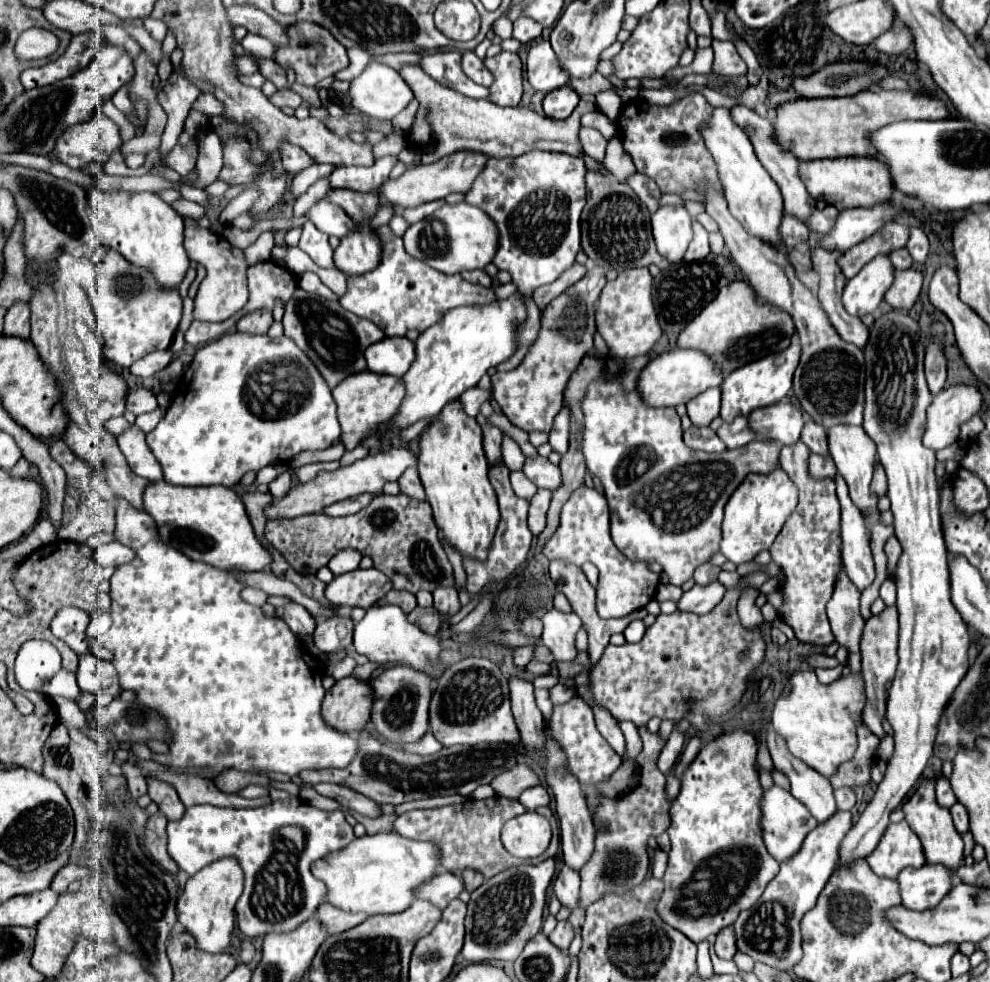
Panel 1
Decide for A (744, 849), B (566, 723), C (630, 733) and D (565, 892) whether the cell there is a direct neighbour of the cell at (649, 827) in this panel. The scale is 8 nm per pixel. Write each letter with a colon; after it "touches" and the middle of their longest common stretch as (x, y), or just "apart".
A: touches (669, 815)
B: touches (597, 803)
C: touches (641, 743)
D: touches (579, 888)

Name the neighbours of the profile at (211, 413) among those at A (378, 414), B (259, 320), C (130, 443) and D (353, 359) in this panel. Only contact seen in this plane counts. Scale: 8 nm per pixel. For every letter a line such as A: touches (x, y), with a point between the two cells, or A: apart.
A: touches (337, 414)
B: touches (250, 332)
C: touches (154, 456)
D: touches (310, 359)

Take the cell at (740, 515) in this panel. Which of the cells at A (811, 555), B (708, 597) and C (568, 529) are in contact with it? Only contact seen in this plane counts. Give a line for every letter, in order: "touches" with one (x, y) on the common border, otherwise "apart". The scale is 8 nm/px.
A: touches (793, 509)
B: apart
C: apart

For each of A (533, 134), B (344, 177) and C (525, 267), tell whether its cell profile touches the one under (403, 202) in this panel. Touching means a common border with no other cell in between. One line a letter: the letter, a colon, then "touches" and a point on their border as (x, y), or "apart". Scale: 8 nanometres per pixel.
A: touches (453, 153)
B: touches (382, 183)
C: touches (478, 174)

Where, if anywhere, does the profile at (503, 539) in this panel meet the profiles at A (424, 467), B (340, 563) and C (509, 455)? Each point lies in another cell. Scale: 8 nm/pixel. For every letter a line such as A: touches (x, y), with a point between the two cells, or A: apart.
A: touches (496, 524)
B: apart
C: touches (506, 466)

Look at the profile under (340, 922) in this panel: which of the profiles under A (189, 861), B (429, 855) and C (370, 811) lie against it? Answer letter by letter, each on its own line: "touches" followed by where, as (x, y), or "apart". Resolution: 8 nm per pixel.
A: touches (317, 907)
B: touches (345, 911)
C: apart

